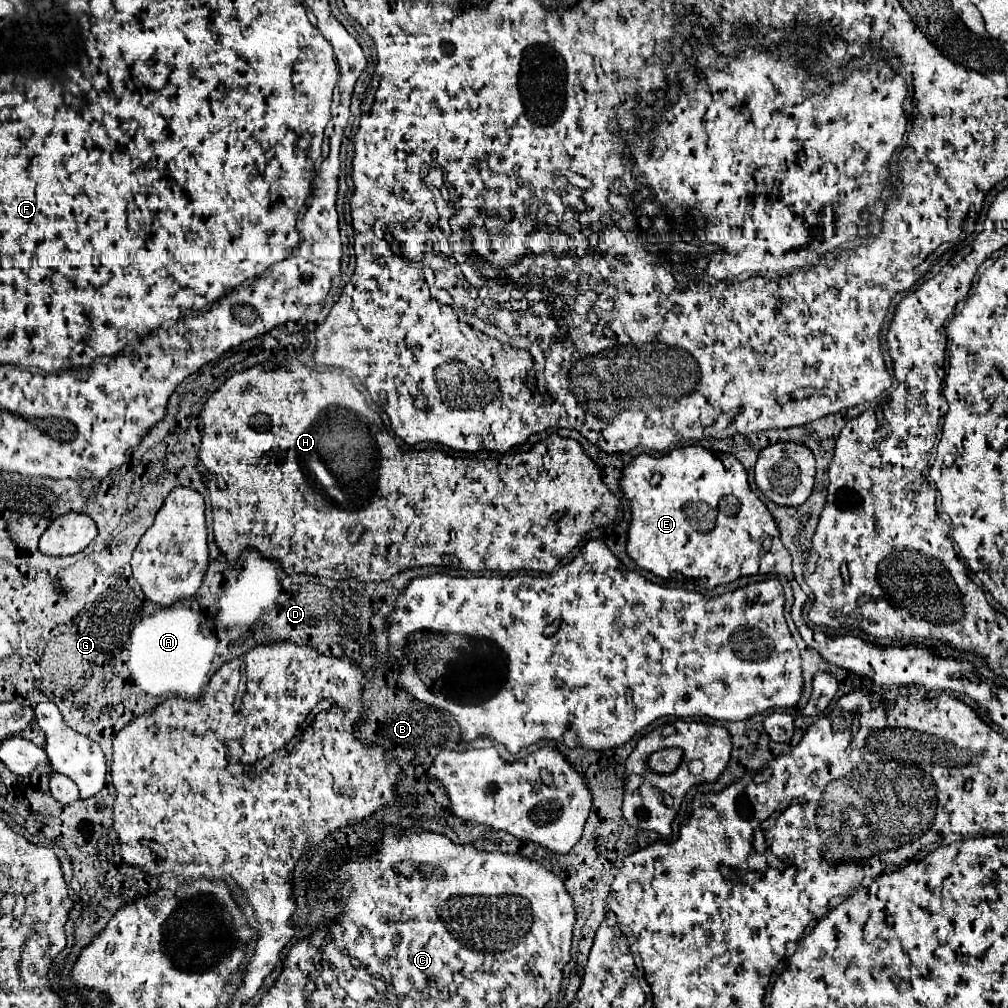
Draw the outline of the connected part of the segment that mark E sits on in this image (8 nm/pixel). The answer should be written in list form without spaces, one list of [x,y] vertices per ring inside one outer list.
[[[699,445],[677,447],[661,457],[651,457],[643,453],[635,457],[629,463],[629,467],[623,469],[621,489],[625,497],[631,501],[631,511],[633,511],[633,521],[627,539],[627,553],[639,567],[659,577],[681,573],[693,579],[707,579],[709,589],[731,583],[739,577],[770,573],[785,575],[793,587],[793,597],[795,597],[791,617],[795,623],[799,623],[797,629],[801,637],[807,633],[807,629],[805,631],[801,629],[809,625],[805,625],[803,607],[799,607],[799,603],[807,603],[807,593],[793,579],[791,555],[779,539],[779,527],[773,515],[769,513],[765,503],[751,491],[747,481],[747,471],[733,455],[723,453],[721,461],[715,451],[703,449]]]

